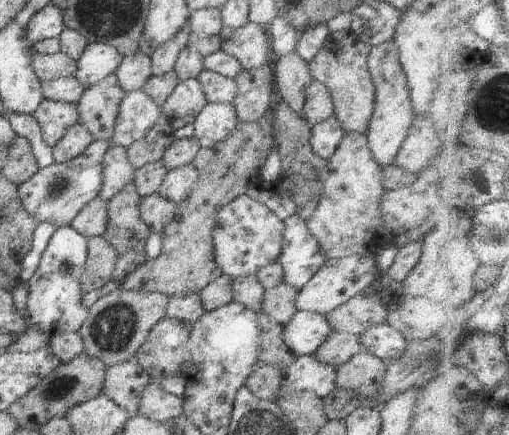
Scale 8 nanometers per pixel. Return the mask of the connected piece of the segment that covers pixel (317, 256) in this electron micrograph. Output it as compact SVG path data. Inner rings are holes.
M297 213L284 221L284 227L277 262L281 265L284 283L299 291L319 271L327 257Z

